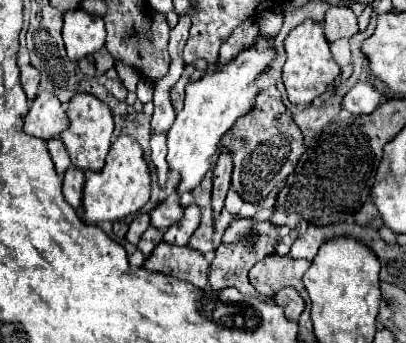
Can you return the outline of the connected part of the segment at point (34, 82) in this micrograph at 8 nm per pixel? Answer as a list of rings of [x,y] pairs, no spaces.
[[[30,64],[22,66],[20,68],[20,84],[22,84],[24,92],[26,92],[28,102],[32,102],[36,98],[36,94],[38,94],[38,84],[40,84],[40,74],[36,72],[36,68],[32,68]]]

